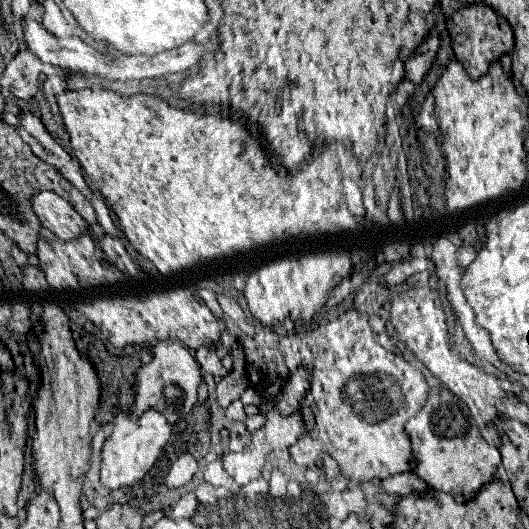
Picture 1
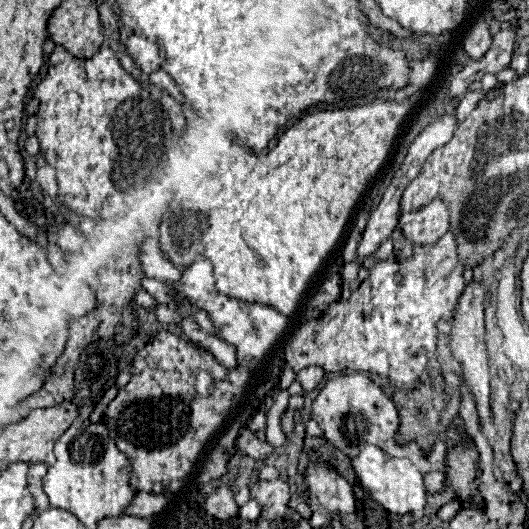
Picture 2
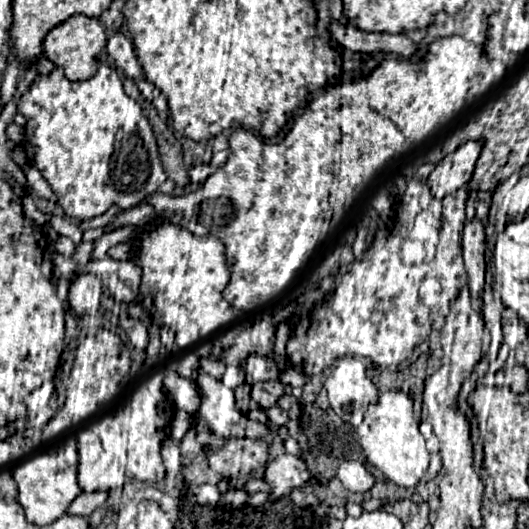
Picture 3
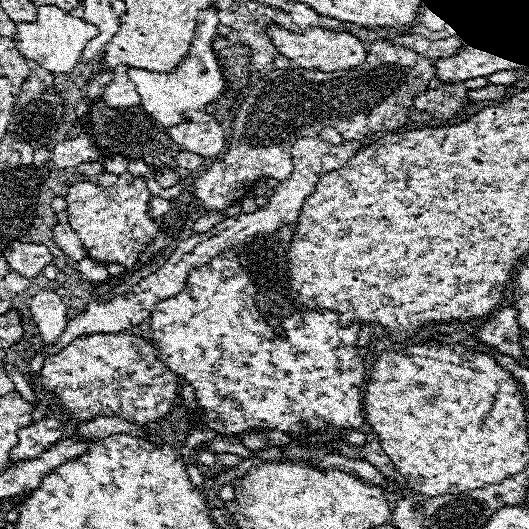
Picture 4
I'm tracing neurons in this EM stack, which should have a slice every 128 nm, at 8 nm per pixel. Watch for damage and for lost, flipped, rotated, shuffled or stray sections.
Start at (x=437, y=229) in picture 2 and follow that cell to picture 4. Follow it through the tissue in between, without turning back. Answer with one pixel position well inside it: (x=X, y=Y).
(x=479, y=61)

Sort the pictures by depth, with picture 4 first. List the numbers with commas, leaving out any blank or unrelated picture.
4, 3, 1, 2

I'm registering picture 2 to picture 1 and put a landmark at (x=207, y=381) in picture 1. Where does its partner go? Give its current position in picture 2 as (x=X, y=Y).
(x=305, y=404)

